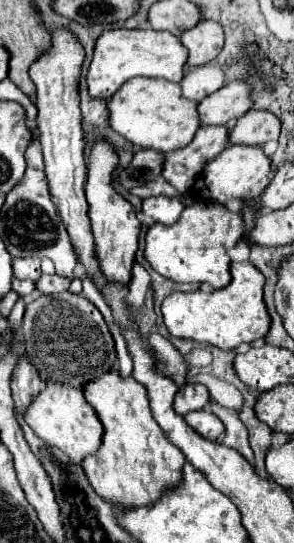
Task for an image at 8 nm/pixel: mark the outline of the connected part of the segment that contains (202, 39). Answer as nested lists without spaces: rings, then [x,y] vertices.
[[[199,21],[181,35],[181,43],[189,49],[187,65],[203,65],[213,61],[223,49],[223,27],[217,21]]]

